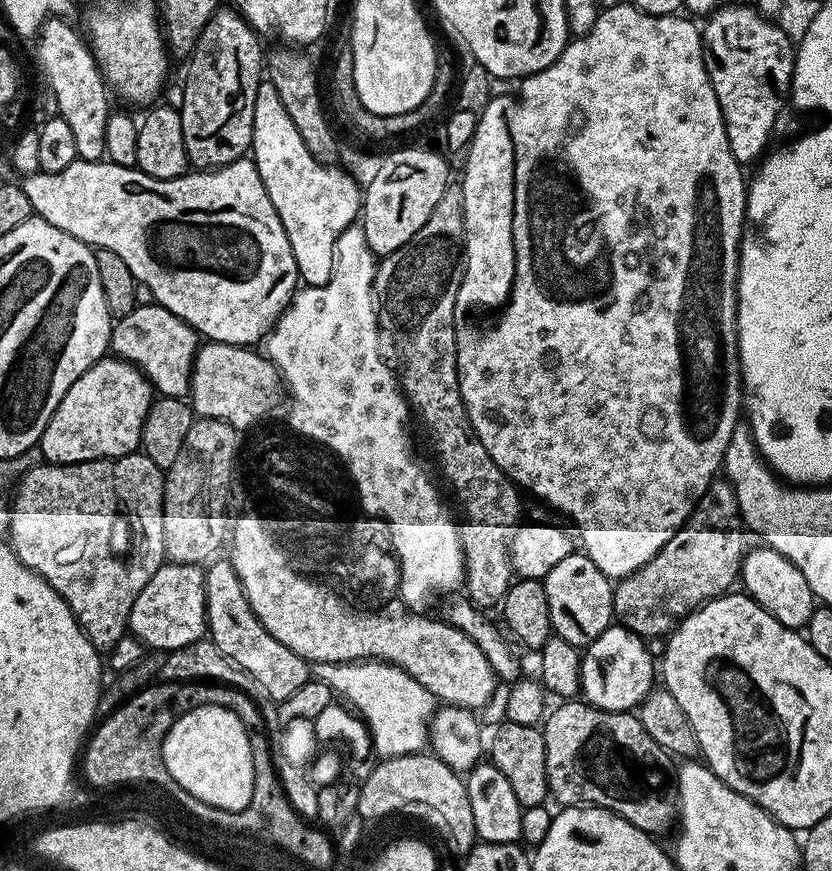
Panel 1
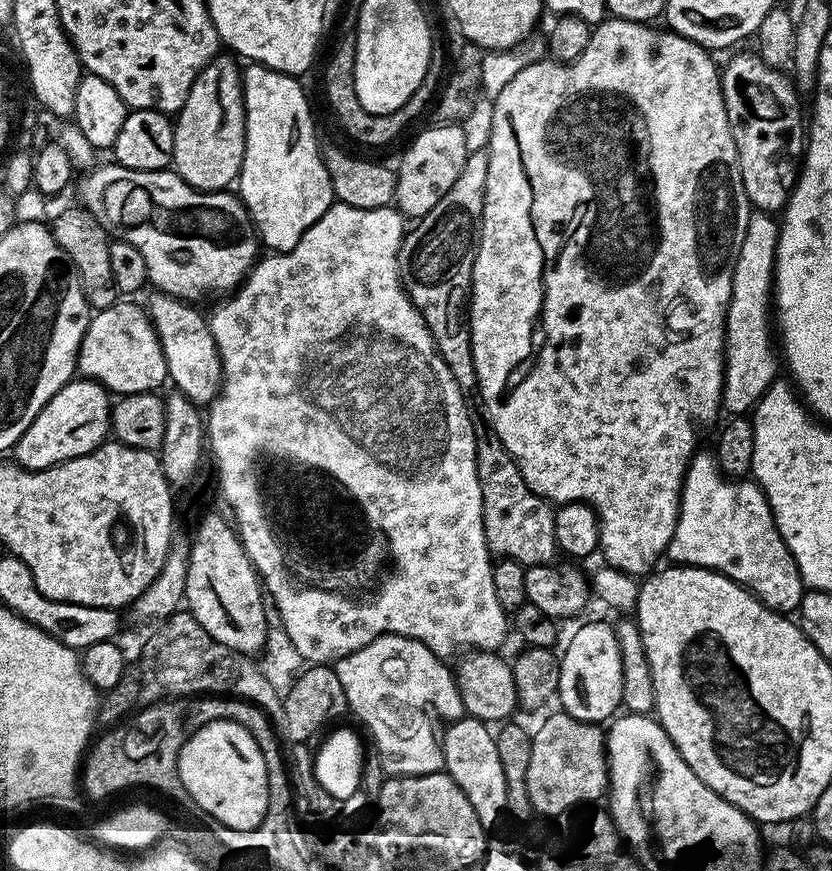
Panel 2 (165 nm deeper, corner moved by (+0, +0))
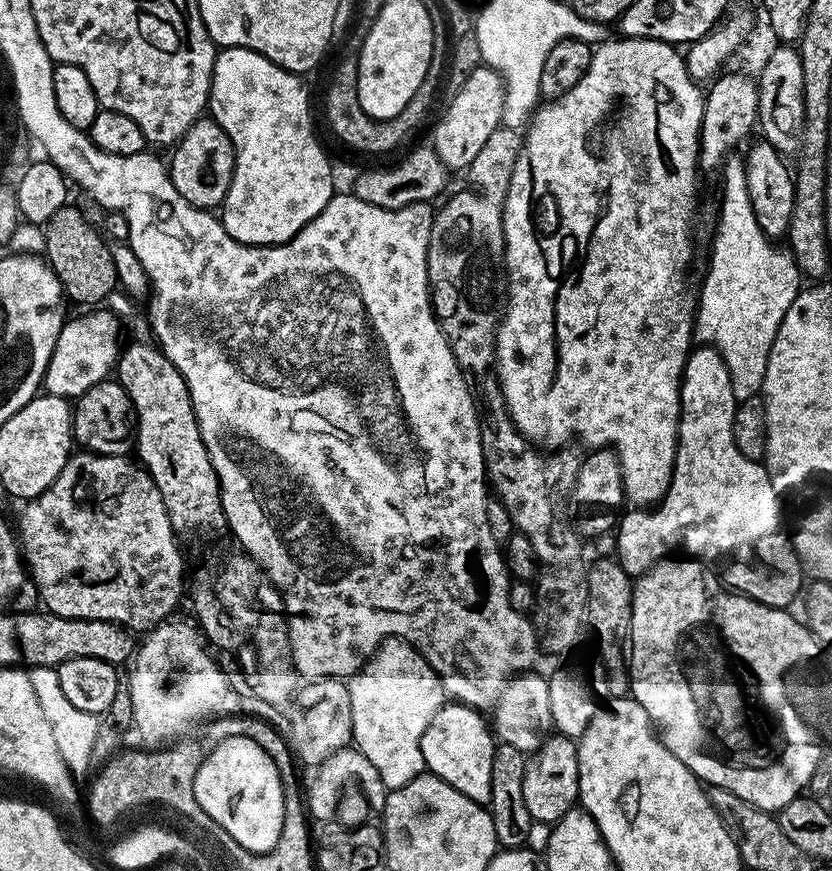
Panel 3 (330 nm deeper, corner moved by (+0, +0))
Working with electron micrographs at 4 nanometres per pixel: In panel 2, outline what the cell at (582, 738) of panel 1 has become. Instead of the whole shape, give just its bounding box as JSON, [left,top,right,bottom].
[526,710,607,818]

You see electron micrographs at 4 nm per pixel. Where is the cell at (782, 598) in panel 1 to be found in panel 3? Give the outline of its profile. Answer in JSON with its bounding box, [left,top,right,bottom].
[614,346,806,609]

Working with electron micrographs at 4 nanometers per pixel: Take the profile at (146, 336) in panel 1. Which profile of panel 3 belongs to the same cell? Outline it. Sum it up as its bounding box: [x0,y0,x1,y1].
[43,310,121,398]

